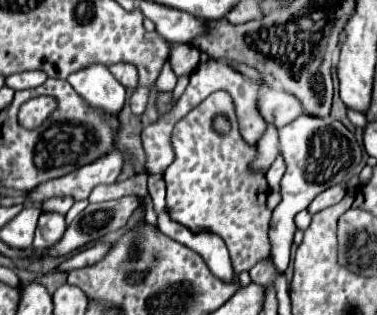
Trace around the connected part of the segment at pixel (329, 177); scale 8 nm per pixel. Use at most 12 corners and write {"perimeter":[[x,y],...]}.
{"perimeter":[[301,114],[279,130],[287,164],[269,238],[279,272],[295,222],[361,162],[353,132]]}

